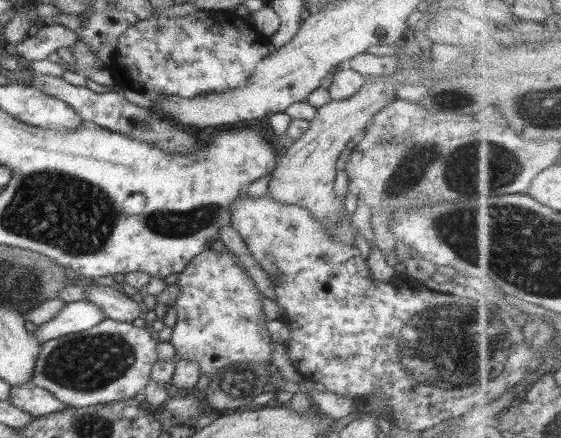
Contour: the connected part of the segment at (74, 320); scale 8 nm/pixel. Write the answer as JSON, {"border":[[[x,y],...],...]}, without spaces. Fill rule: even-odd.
{"border":[[[83,299],[65,302],[57,316],[35,326],[33,337],[40,343],[62,335],[69,335],[69,333],[79,333],[97,325],[103,318],[105,315],[101,313],[101,309],[89,301]]]}

